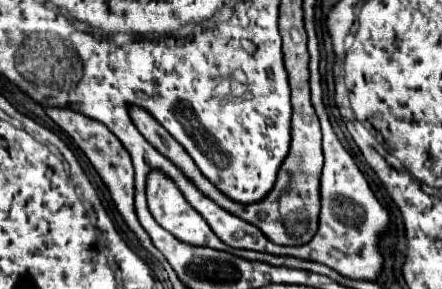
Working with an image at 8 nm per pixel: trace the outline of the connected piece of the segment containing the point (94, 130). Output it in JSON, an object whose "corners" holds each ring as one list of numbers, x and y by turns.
{"corners":[[46,109,46,113,48,113,48,117,52,117,52,121,56,125,60,125,74,139,74,143,90,159,90,163,94,165,96,173,106,183,106,187,110,191,110,197,112,197,118,213,122,215,122,219,128,225,128,229,138,237,140,245,144,249,152,249,154,245,152,245,150,237,144,233,144,229,140,227,140,221,138,221,136,211,134,211,134,191,132,191,132,187,134,187,134,183,132,183,132,171,134,169,132,169,132,161,128,157,128,151,120,145,118,137,112,131,108,131,106,125,100,125,98,121,92,121,92,119,88,119,88,117,84,117,84,115,76,113,76,111,70,111,70,109]]}

